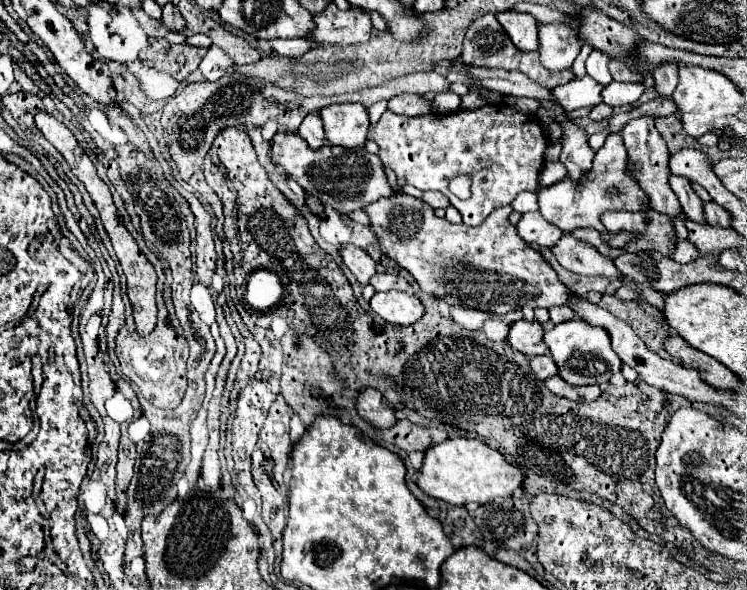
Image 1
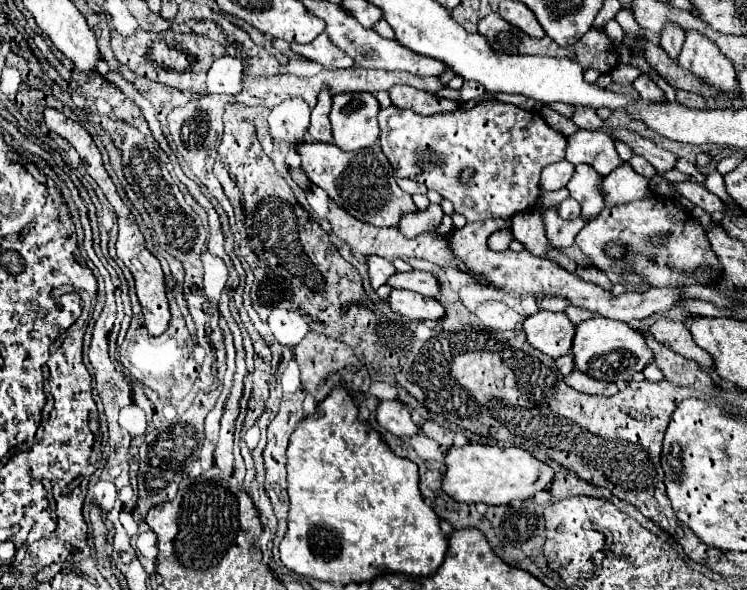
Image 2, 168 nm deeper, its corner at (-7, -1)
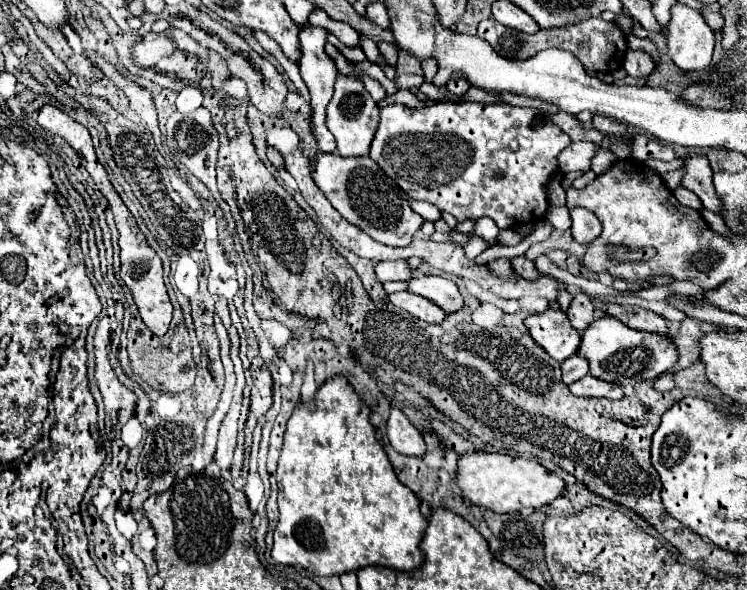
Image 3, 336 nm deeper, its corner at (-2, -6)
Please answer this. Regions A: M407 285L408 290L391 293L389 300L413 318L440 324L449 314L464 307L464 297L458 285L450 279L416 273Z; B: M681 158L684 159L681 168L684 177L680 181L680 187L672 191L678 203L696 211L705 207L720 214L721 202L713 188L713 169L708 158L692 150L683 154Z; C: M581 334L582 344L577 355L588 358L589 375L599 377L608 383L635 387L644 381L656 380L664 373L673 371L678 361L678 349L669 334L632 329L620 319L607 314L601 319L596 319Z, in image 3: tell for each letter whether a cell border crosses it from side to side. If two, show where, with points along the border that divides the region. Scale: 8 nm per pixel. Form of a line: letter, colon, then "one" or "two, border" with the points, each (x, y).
A: two, border (407, 290), (435, 302), (447, 315)
B: two, border (680, 186), (684, 186), (693, 192), (703, 206)
C: one

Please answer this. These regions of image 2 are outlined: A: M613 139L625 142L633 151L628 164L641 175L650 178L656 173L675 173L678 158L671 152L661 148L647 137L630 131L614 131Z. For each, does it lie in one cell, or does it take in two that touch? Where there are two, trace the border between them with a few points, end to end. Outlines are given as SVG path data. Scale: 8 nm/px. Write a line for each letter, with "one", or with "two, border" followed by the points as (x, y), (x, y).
A: two, border (634, 153), (639, 153), (656, 172)

